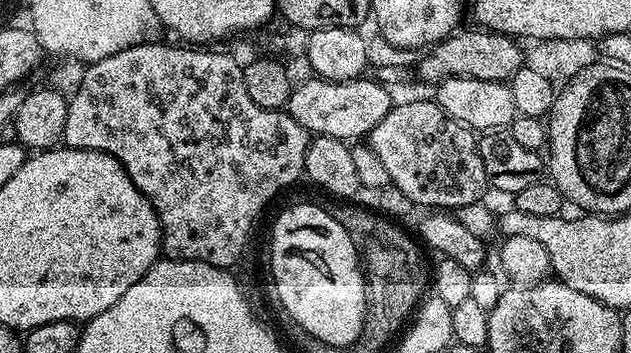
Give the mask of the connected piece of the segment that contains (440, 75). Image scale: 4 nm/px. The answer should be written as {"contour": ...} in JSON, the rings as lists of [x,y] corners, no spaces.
{"contour":[[[479,27],[461,28],[431,51],[425,52],[420,61],[420,77],[424,81],[439,83],[451,77],[473,77],[487,81],[511,82],[518,70],[525,68],[526,53],[520,50],[521,42],[505,33],[494,33]]]}

